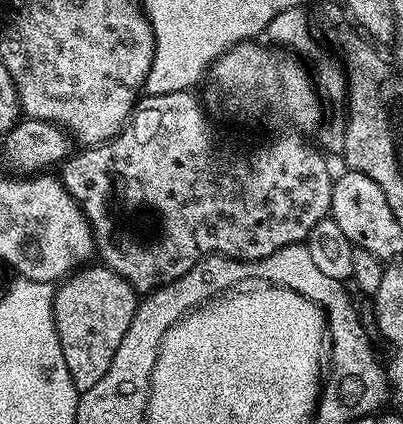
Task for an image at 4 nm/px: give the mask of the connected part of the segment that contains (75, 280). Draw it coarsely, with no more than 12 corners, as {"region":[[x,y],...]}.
{"region":[[82,267],[53,294],[78,394],[107,375],[135,319],[128,279]]}

